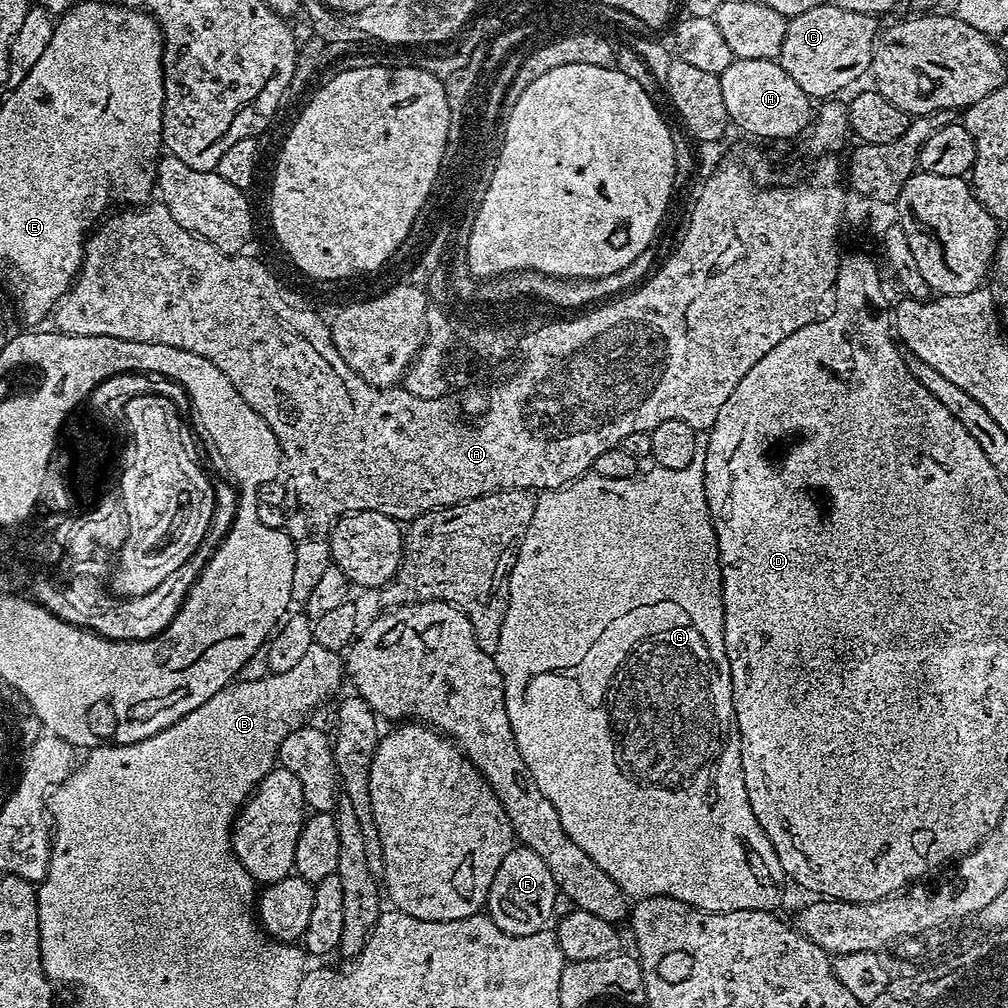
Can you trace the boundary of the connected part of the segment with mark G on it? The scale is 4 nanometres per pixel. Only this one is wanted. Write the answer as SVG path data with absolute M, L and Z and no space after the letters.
M697 458L682 470L666 470L653 467L652 472L637 475L630 480L618 478L602 478L595 474L582 476L571 484L555 490L548 490L536 501L534 518L530 518L530 530L526 530L526 538L520 542L516 554L516 564L510 574L510 602L506 610L506 622L502 622L502 638L498 642L498 650L494 653L496 665L504 679L504 697L506 698L506 714L510 718L510 730L514 730L514 742L518 742L518 750L522 750L522 758L526 758L526 766L530 766L530 774L534 774L534 782L542 786L542 794L554 802L554 810L558 810L558 818L562 818L562 826L566 834L614 882L629 898L645 896L669 896L678 898L695 908L707 912L733 912L734 910L762 910L767 912L775 909L780 900L780 891L786 885L786 877L782 870L782 862L778 862L778 854L774 854L774 846L770 838L758 826L758 818L754 818L754 810L750 810L750 798L746 798L746 782L742 778L742 754L740 753L740 735L736 732L736 715L732 701L732 679L730 678L730 662L726 658L724 645L724 607L722 606L722 586L720 585L720 559L712 519L708 513L706 490L704 489L704 461Z

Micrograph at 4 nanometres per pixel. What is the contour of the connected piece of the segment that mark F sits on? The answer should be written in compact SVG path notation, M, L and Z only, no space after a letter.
M514 846L506 858L502 858L498 874L494 874L494 882L488 891L486 912L502 931L511 936L543 932L553 923L557 895L558 889L554 874L550 874L550 866L546 866L546 862L542 862L534 850Z

